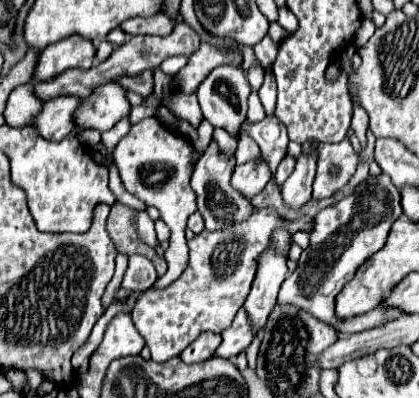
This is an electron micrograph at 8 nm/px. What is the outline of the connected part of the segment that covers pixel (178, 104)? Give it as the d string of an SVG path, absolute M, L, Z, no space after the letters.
M174 92L168 100L168 108L178 116L178 118L184 118L188 120L190 124L198 126L200 120L202 120L202 112L200 112L200 106L198 106L198 100L196 100L196 94L182 94L182 92Z

